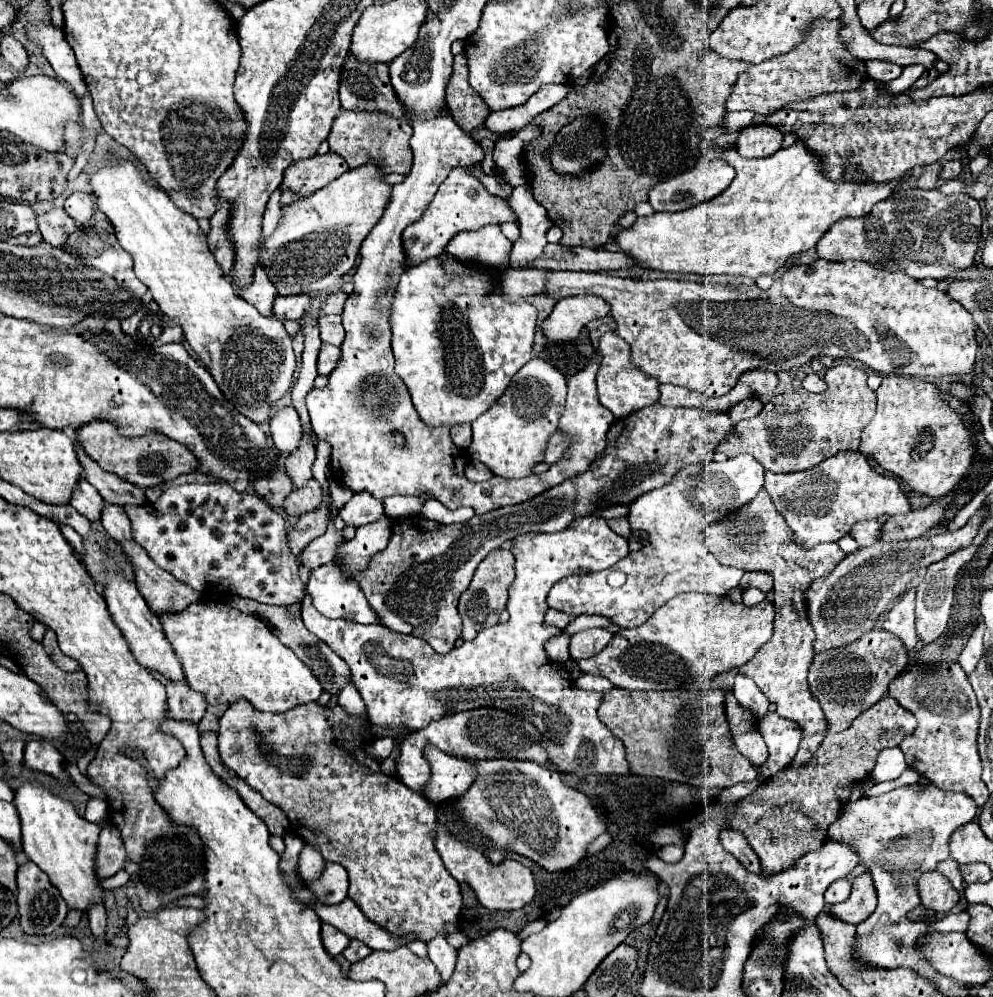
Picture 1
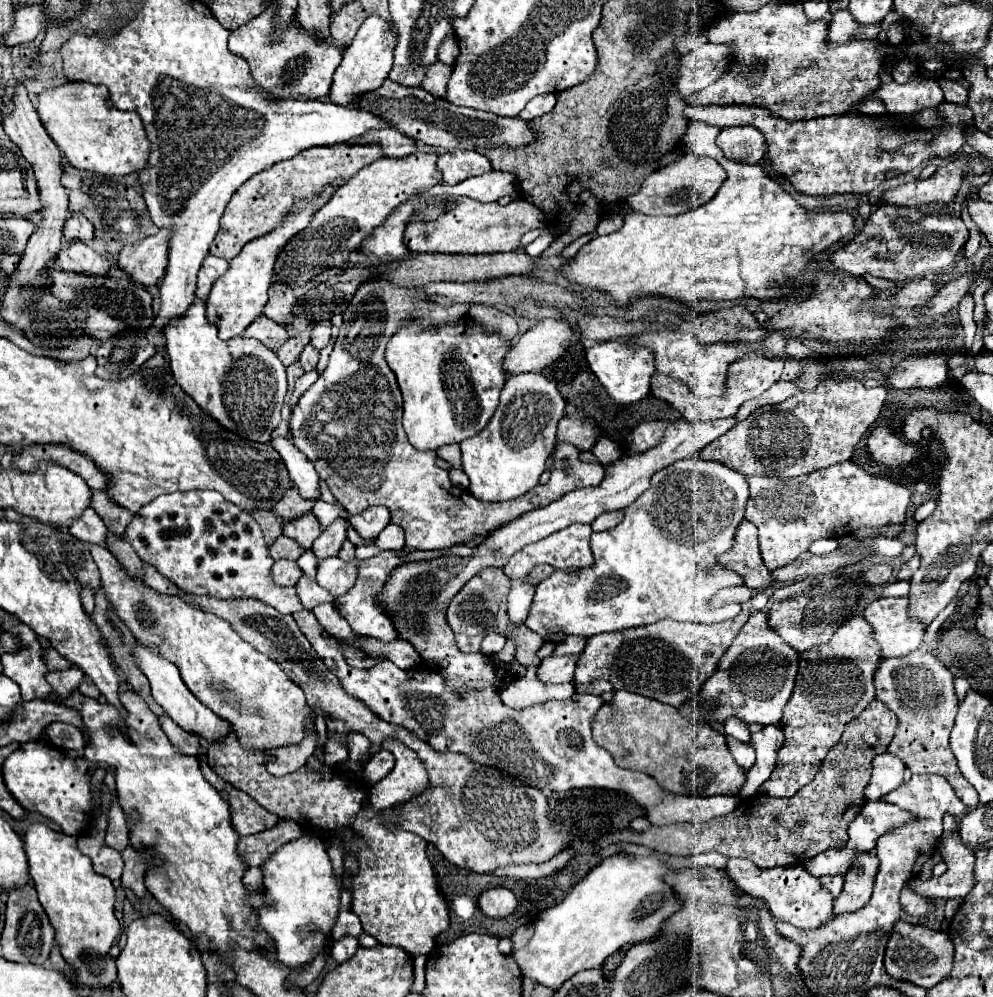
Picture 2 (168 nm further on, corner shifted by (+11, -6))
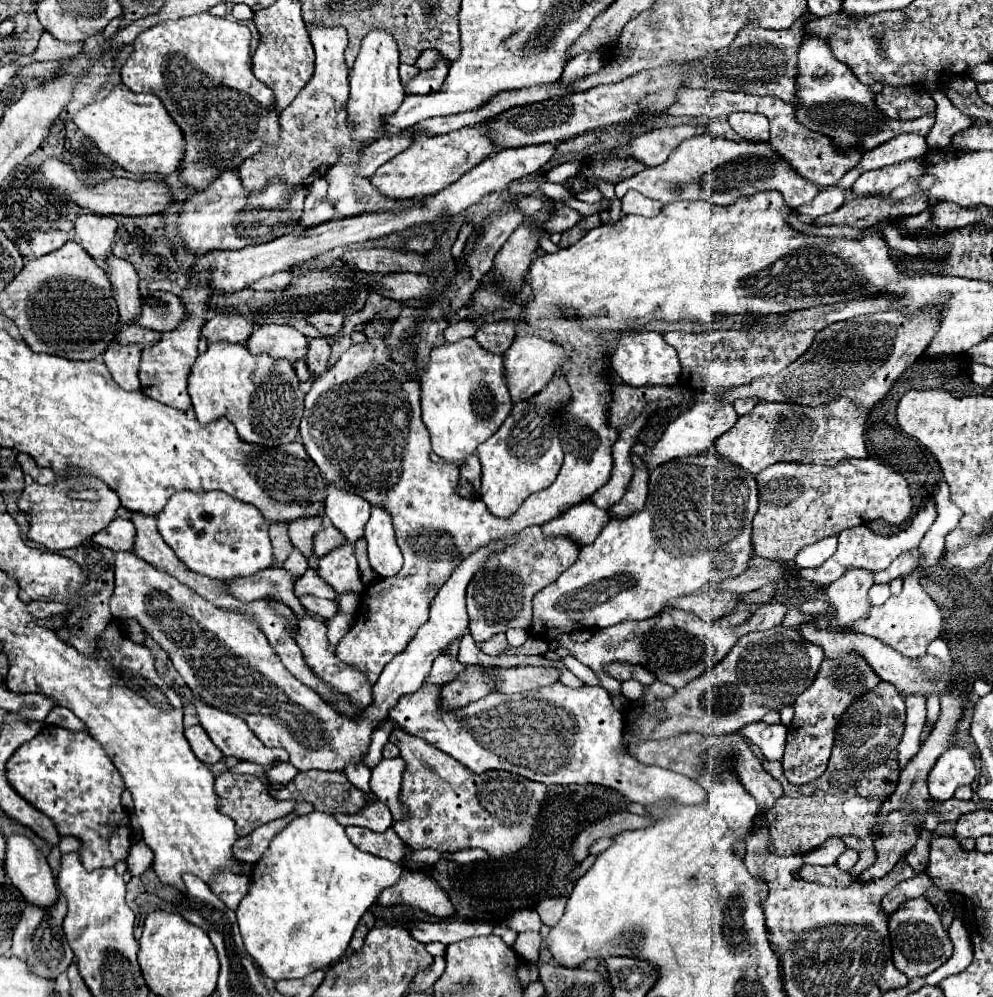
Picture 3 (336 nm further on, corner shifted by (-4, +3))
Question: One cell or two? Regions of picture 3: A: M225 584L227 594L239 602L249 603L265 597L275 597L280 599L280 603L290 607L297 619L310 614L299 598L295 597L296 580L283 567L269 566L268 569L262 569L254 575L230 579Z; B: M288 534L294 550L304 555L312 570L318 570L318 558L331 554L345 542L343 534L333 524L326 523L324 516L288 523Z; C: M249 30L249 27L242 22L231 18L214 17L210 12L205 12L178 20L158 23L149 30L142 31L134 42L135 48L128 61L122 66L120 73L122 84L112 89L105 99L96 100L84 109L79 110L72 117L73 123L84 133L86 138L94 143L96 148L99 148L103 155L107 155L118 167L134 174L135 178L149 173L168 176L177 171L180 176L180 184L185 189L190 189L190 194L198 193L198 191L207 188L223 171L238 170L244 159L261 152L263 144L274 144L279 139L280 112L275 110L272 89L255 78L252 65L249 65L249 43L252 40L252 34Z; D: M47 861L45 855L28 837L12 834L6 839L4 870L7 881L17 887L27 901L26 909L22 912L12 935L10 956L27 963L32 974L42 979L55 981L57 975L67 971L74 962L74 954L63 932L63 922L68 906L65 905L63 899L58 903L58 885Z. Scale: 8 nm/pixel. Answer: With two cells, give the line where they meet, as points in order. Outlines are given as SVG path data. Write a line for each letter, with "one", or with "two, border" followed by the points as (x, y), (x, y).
A: one
B: two, border (325, 522), (313, 538), (313, 549), (317, 558)
C: two, border (122, 84), (135, 92), (154, 94), (182, 130), (185, 148), (178, 171)
D: two, border (57, 903), (48, 907), (27, 904)

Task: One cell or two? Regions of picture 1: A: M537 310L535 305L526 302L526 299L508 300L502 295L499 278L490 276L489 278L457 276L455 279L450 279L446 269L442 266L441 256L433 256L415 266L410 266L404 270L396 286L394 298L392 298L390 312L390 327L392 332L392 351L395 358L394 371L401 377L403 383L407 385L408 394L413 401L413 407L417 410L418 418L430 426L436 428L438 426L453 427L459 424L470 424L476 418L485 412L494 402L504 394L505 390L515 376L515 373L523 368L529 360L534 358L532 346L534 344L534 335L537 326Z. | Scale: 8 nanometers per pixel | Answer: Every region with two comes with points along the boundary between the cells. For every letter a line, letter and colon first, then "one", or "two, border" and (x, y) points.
A: one

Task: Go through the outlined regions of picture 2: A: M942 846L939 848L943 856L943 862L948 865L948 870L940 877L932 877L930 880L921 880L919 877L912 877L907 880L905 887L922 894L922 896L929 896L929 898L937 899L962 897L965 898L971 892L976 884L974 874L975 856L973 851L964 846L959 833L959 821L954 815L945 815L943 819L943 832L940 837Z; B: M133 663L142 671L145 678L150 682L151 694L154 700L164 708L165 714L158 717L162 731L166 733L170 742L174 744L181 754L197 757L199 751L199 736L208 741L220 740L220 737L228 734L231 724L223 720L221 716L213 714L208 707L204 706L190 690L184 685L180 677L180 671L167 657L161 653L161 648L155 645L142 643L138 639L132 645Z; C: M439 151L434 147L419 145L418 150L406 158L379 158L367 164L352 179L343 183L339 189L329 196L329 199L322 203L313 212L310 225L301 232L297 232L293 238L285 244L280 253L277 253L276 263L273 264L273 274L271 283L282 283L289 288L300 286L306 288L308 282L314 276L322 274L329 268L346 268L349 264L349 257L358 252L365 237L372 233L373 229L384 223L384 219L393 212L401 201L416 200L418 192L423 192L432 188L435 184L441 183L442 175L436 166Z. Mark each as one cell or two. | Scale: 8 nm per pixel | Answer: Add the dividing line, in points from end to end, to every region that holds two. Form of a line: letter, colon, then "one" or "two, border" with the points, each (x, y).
A: one
B: two, border (165, 714), (177, 724), (199, 735)
C: one

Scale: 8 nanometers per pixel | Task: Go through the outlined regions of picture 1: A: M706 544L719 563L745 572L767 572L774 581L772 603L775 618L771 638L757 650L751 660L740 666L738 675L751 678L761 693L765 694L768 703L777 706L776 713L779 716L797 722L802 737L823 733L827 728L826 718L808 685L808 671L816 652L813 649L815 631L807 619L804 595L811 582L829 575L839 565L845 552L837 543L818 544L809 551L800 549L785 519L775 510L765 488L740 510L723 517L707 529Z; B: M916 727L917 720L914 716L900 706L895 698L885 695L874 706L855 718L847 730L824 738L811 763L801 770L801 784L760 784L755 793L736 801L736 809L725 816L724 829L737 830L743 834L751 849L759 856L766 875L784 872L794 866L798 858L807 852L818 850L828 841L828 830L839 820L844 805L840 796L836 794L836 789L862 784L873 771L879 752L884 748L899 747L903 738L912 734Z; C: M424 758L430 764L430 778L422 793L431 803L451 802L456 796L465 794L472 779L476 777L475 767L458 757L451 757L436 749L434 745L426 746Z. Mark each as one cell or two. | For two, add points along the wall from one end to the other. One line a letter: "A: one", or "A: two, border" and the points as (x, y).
A: one
B: one
C: one

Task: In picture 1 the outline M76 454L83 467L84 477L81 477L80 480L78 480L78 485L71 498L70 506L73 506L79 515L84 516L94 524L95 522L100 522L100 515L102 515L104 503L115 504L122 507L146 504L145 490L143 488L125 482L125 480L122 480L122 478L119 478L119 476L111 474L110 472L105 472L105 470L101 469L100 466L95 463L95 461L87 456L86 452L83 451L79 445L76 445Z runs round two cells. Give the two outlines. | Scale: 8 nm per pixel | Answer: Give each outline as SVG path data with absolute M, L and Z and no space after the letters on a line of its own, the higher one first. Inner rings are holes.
M76 445L76 454L83 467L84 479L96 488L99 495L103 497L104 503L122 507L146 504L145 490L143 488L125 482L125 480L110 472L105 472L87 456L79 445Z
M81 477L71 498L70 506L73 506L79 515L84 516L94 524L95 522L100 522L100 515L102 515L104 509L104 501L96 488L91 486L89 482L86 482L84 477Z

